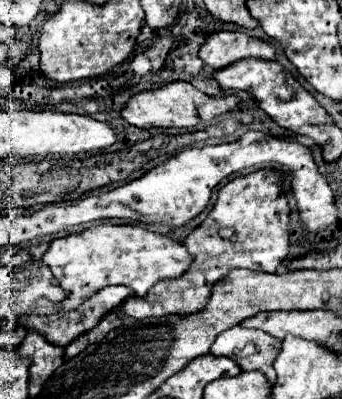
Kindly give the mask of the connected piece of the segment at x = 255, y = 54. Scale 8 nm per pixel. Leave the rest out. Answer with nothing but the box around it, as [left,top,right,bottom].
[199,30,275,70]

